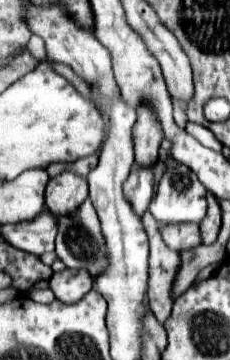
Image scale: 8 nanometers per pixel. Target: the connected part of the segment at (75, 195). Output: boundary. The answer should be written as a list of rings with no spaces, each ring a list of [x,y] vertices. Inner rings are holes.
[[[63,171],[47,183],[45,205],[53,215],[71,213],[85,199],[87,199],[87,181],[73,171]]]

